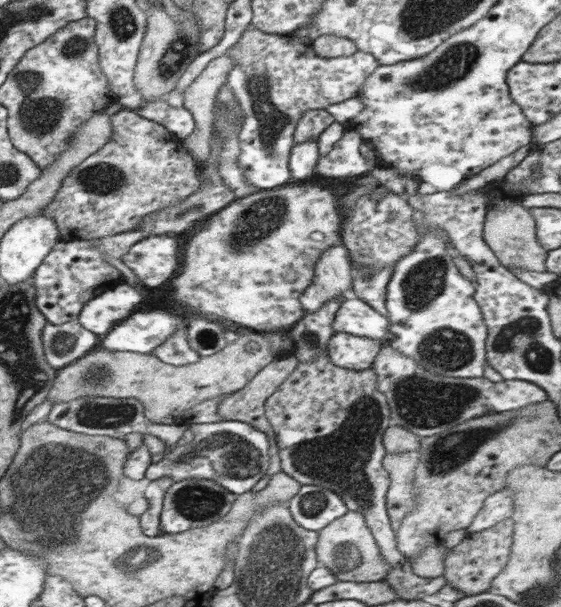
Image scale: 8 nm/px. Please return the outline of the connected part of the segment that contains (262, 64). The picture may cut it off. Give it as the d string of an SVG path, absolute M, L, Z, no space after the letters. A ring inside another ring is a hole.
M252 25L240 31L240 39L226 51L226 55L234 61L234 67L228 71L226 85L232 89L236 101L244 111L244 125L240 129L242 155L238 157L238 161L244 171L244 181L248 181L252 187L258 187L258 191L274 191L278 187L290 185L290 151L294 149L296 125L304 117L304 113L316 109L326 111L328 105L346 101L350 97L358 97L372 73L380 67L374 55L362 51L342 57L318 57L316 49L312 49L312 43L296 43L290 35L268 35L266 31Z

